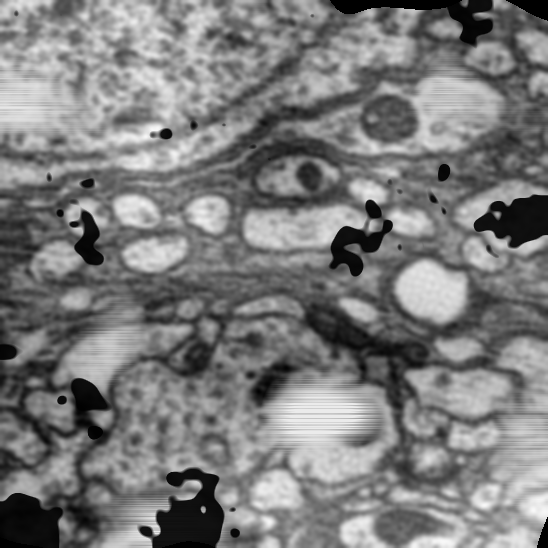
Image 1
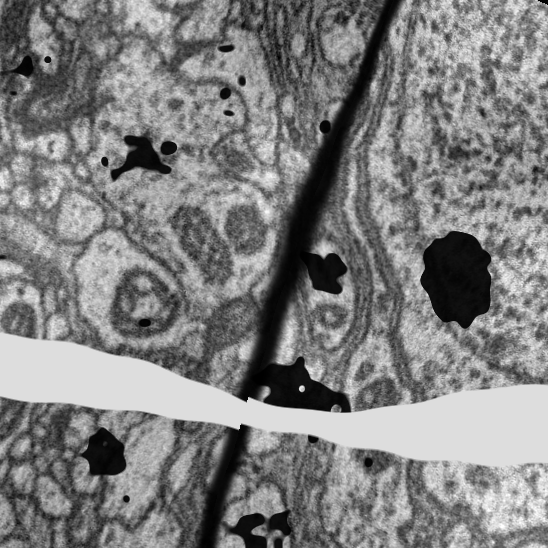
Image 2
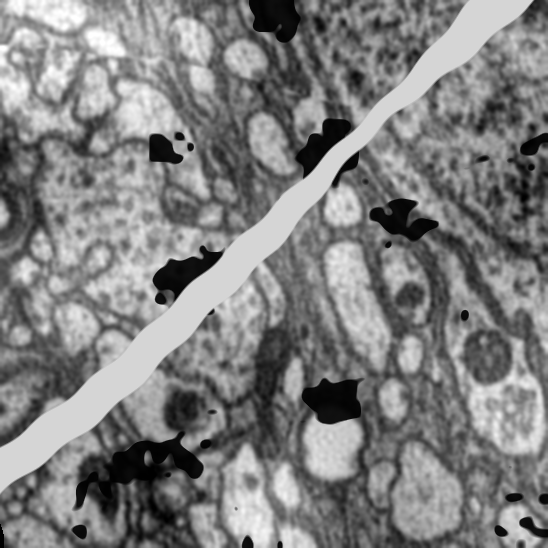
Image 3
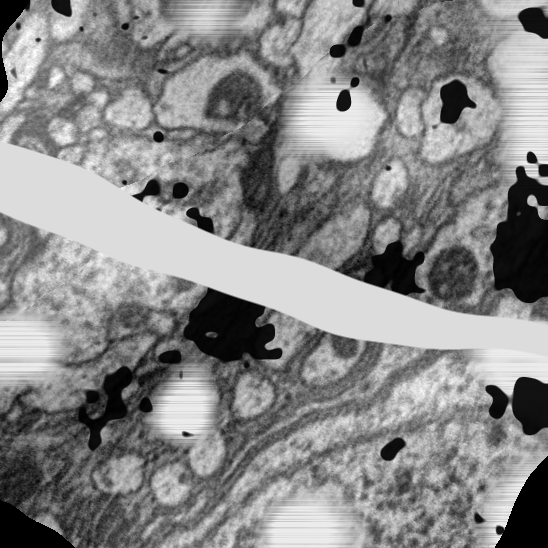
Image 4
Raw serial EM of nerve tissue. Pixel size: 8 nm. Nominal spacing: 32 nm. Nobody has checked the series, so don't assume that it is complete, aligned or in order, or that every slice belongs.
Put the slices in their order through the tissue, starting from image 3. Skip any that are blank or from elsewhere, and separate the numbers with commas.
3, 1, 4, 2

